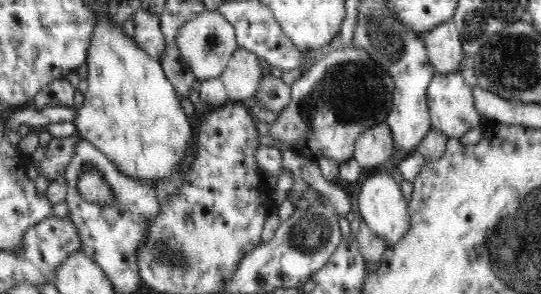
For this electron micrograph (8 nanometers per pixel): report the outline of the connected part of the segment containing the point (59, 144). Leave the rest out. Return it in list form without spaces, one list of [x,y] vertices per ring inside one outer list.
[[[77,133],[65,138],[51,137],[48,151],[45,152],[46,157],[39,163],[39,174],[45,175],[49,183],[58,174],[64,174],[66,165],[73,159],[74,151],[81,140]]]

